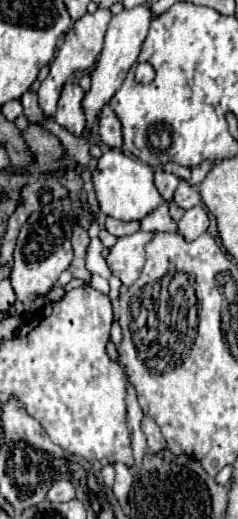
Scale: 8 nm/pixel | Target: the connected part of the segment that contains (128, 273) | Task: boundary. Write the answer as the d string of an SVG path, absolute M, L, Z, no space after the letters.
M137 231L129 237L119 237L117 243L111 247L111 253L107 257L107 265L113 271L113 275L121 279L123 285L131 287L137 281L141 267L145 263L143 247L151 237L153 237L153 233Z

